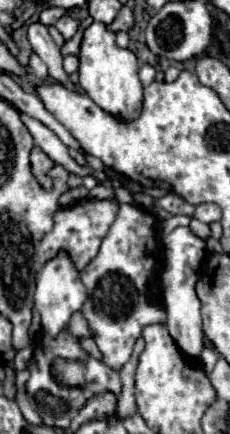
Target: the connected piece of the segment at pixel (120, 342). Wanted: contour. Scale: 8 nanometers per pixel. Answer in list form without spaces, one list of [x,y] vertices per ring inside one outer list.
[[[121,204],[117,218],[99,248],[97,258],[91,260],[89,266],[81,272],[81,280],[85,282],[85,288],[89,294],[87,302],[83,304],[87,324],[93,330],[93,340],[103,354],[103,364],[107,364],[115,372],[119,372],[125,366],[125,362],[129,360],[129,356],[133,352],[133,342],[137,338],[141,338],[141,332],[145,326],[167,322],[167,312],[161,308],[161,304],[147,298],[149,284],[155,280],[155,276],[159,272],[159,262],[153,252],[155,242],[159,242],[157,240],[157,224],[159,224],[159,220],[151,212],[137,208],[137,204]]]

